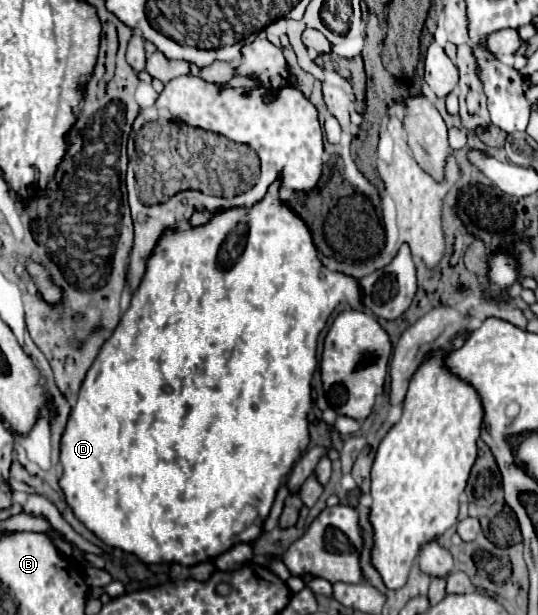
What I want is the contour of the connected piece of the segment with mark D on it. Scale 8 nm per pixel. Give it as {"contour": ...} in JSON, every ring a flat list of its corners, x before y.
{"contour":[[279,183,271,185,267,197,251,209,229,209,211,217,203,227,189,227,187,231,163,233,151,259,147,273,133,295,131,307,123,313,113,335,103,343,81,385,75,407,71,409,65,433,61,437,61,477,59,487,65,493,75,517,105,545,117,547,135,555,145,565,151,563,179,563,191,567,203,561,217,559,237,543,253,543,261,537,263,525,273,507,277,489,309,445,308,413,312,408,312,379,317,367,317,337,325,327,329,315,339,303,351,307,361,305,361,287,357,279,331,273,317,257,307,225,277,197]]}

